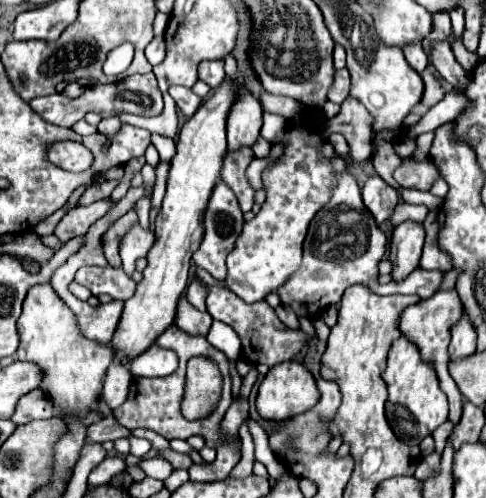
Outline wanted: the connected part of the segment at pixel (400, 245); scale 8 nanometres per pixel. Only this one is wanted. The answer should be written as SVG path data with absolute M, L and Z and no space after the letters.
M404 221L394 229L388 249L388 261L392 263L392 281L404 281L418 267L424 235L424 227L414 221Z

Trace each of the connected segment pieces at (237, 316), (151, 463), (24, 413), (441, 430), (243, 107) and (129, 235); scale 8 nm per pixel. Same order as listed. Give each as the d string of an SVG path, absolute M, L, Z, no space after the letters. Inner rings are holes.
M208 287L206 311L212 315L212 319L224 321L238 333L238 337L242 341L242 357L252 365L264 363L268 367L274 367L278 363L290 361L308 343L308 335L302 329L292 331L290 327L284 327L284 323L280 323L274 309L266 301L244 303L238 295L232 295L232 291L228 291L224 287Z
M154 457L154 459L148 459L148 469L144 469L144 473L146 477L164 481L172 473L172 465L162 457Z
M34 389L32 393L20 399L16 413L12 415L12 421L22 425L32 419L50 419L50 417L60 417L60 411L56 411L56 407L52 407L52 403L44 399L44 391Z
M446 421L444 425L440 425L440 427L432 433L432 437L434 437L434 441L436 441L436 451L438 451L438 453L442 453L442 451L444 451L444 445L446 445L446 443L442 443L442 441L446 441L446 437L450 435L450 431L452 431L452 429L454 429L454 425Z
M240 87L240 99L236 99L236 107L228 111L228 149L252 147L260 135L260 127L262 107L246 87Z
M140 223L132 225L124 237L120 237L120 257L122 257L122 265L124 271L130 275L136 269L136 259L138 257L146 257L148 249L152 247L154 241L154 233L150 229L142 229Z

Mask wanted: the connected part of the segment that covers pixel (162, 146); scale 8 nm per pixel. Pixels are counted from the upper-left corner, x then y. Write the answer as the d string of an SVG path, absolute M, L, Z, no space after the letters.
M152 135L152 145L158 149L162 161L170 161L172 159L174 149L176 149L176 143L172 139L162 137L162 135Z

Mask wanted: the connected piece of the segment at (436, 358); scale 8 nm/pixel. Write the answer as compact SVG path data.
M438 291L430 299L424 299L412 307L406 307L398 319L400 333L404 337L408 337L418 347L422 359L434 367L438 381L440 381L440 389L446 393L448 403L450 403L450 417L448 419L452 423L460 421L462 395L456 387L456 383L448 375L448 343L450 343L450 327L460 319L460 313L462 313L462 301L460 301L458 293L456 291Z

